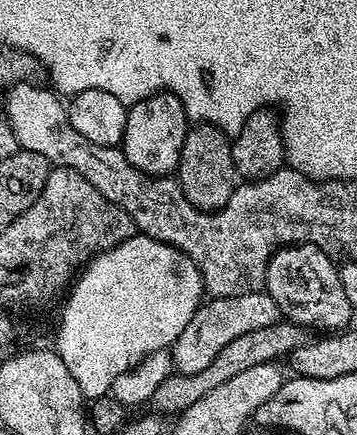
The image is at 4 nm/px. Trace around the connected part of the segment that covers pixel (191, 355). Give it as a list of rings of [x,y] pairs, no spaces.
[[[265,291],[204,300],[169,350],[172,366],[180,373],[203,371],[228,343],[233,343],[233,339],[249,331],[258,331],[260,327],[275,325],[280,319],[277,303],[273,303]]]

